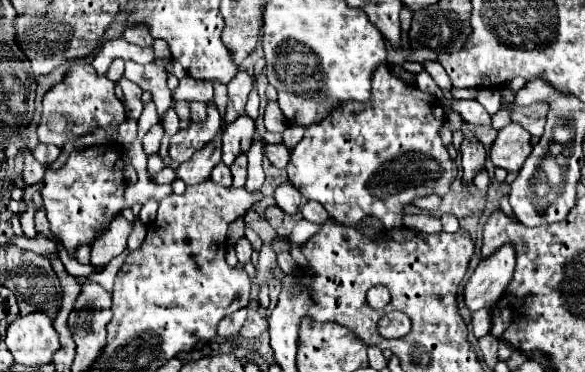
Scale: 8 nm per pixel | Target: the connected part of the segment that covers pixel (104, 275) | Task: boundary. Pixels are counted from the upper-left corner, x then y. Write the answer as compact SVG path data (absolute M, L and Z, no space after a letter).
M124 251L122 255L118 255L118 257L114 257L100 273L94 273L94 275L90 275L90 279L92 281L96 281L96 283L100 283L104 289L108 289L108 291L112 291L112 285L114 285L114 277L116 277L116 273L118 273L118 269L122 267L122 263L124 263L126 257L129 255L128 251Z

